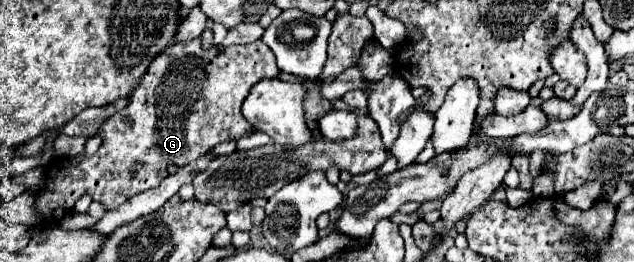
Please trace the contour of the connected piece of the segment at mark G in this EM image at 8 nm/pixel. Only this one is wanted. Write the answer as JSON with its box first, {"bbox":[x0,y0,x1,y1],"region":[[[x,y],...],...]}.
{"bbox":[36,37,278,225],"region":[[[200,37],[180,41],[164,49],[164,53],[160,53],[156,61],[152,61],[148,73],[144,75],[144,81],[140,81],[138,89],[130,95],[130,103],[110,115],[98,129],[96,135],[102,137],[102,145],[94,155],[88,157],[80,153],[74,157],[54,159],[50,163],[50,171],[46,173],[46,185],[38,195],[36,203],[46,225],[50,225],[50,217],[52,221],[60,221],[84,193],[90,195],[94,201],[100,201],[106,209],[116,209],[130,197],[158,187],[158,183],[168,176],[168,165],[188,165],[218,143],[232,139],[236,141],[254,133],[254,127],[244,119],[240,107],[258,81],[266,77],[278,77],[274,53],[268,49],[268,45],[264,45],[262,39],[248,45],[230,45],[224,49],[204,49],[200,43]]]}

